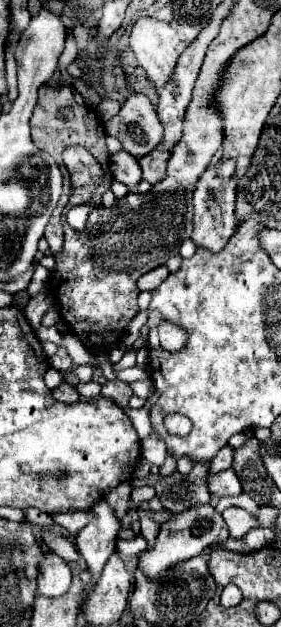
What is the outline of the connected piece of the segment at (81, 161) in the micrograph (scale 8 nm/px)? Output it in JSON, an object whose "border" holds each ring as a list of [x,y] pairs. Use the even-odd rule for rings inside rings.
{"border":[[[81,146],[67,148],[63,152],[63,160],[71,174],[71,184],[73,184],[73,192],[71,192],[71,198],[69,198],[66,208],[85,204],[89,200],[89,196],[93,194],[93,190],[101,184],[101,178],[103,178],[101,166]]]}

